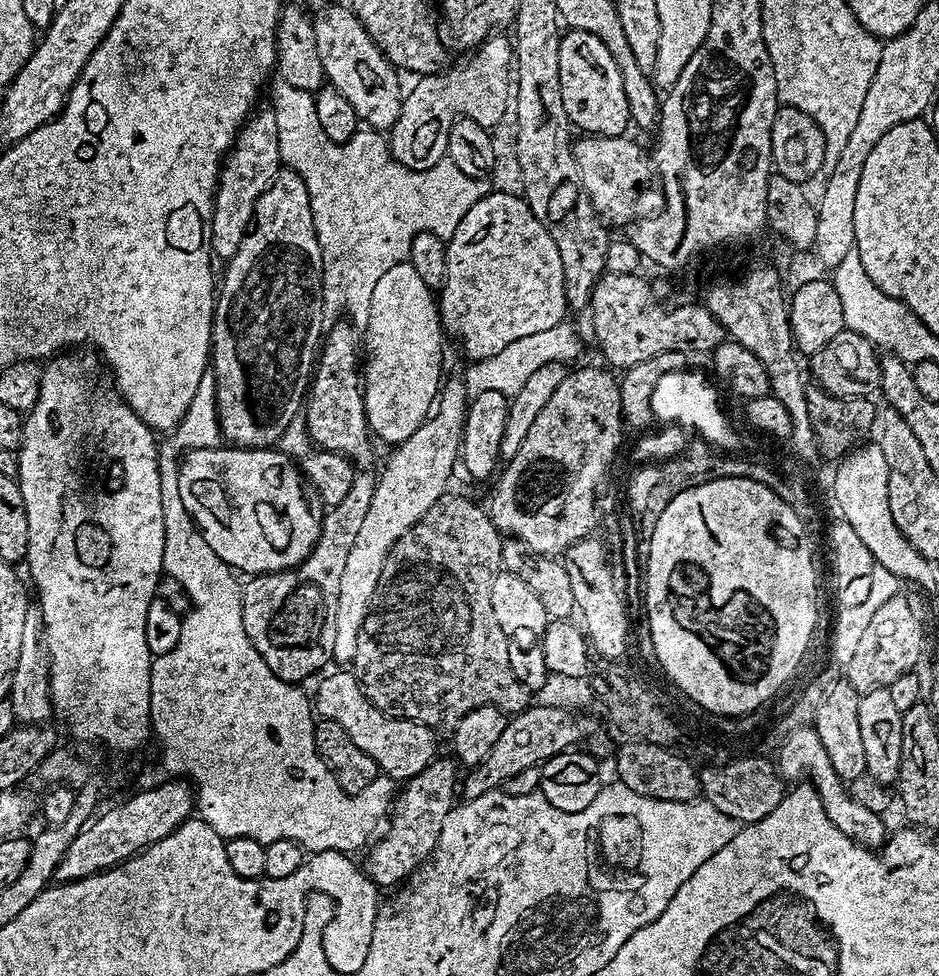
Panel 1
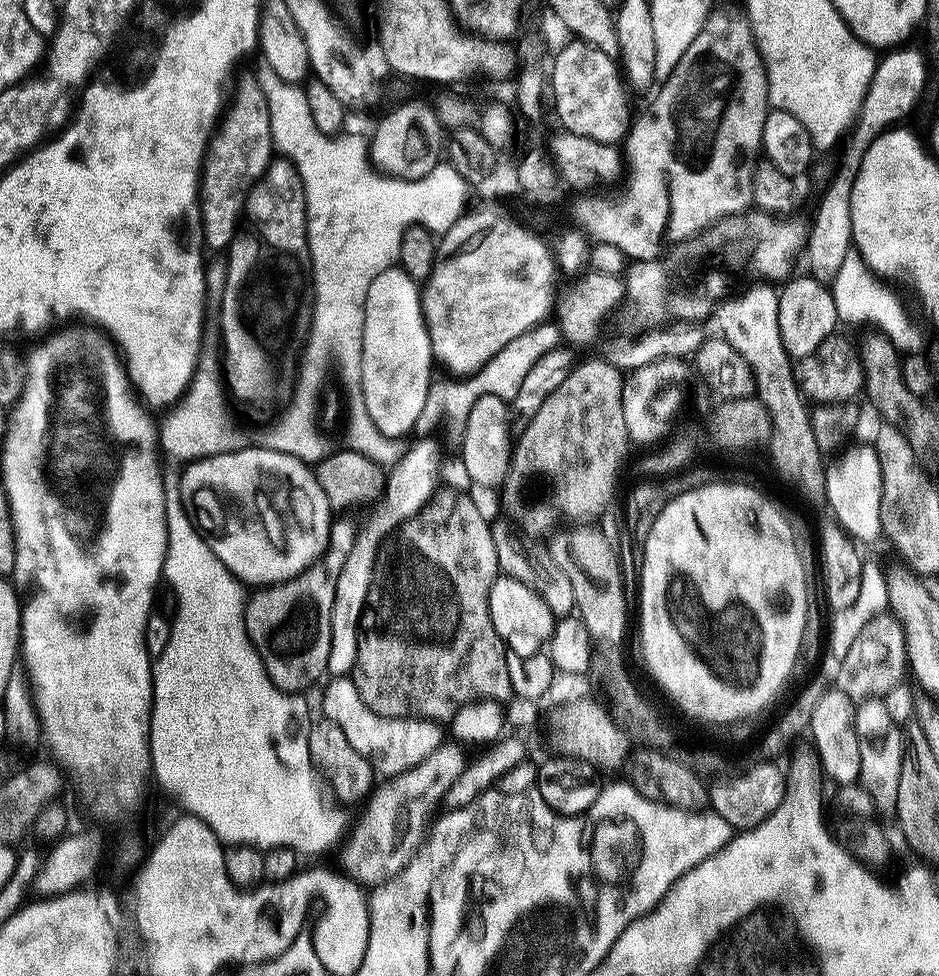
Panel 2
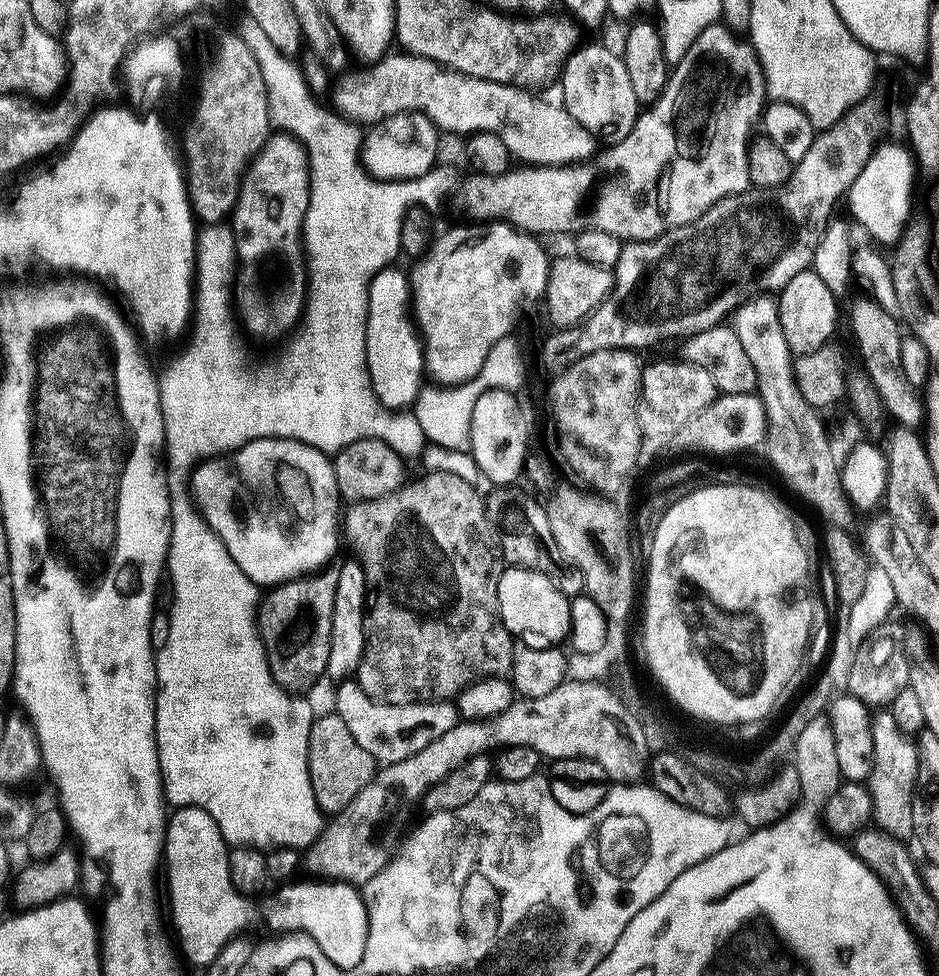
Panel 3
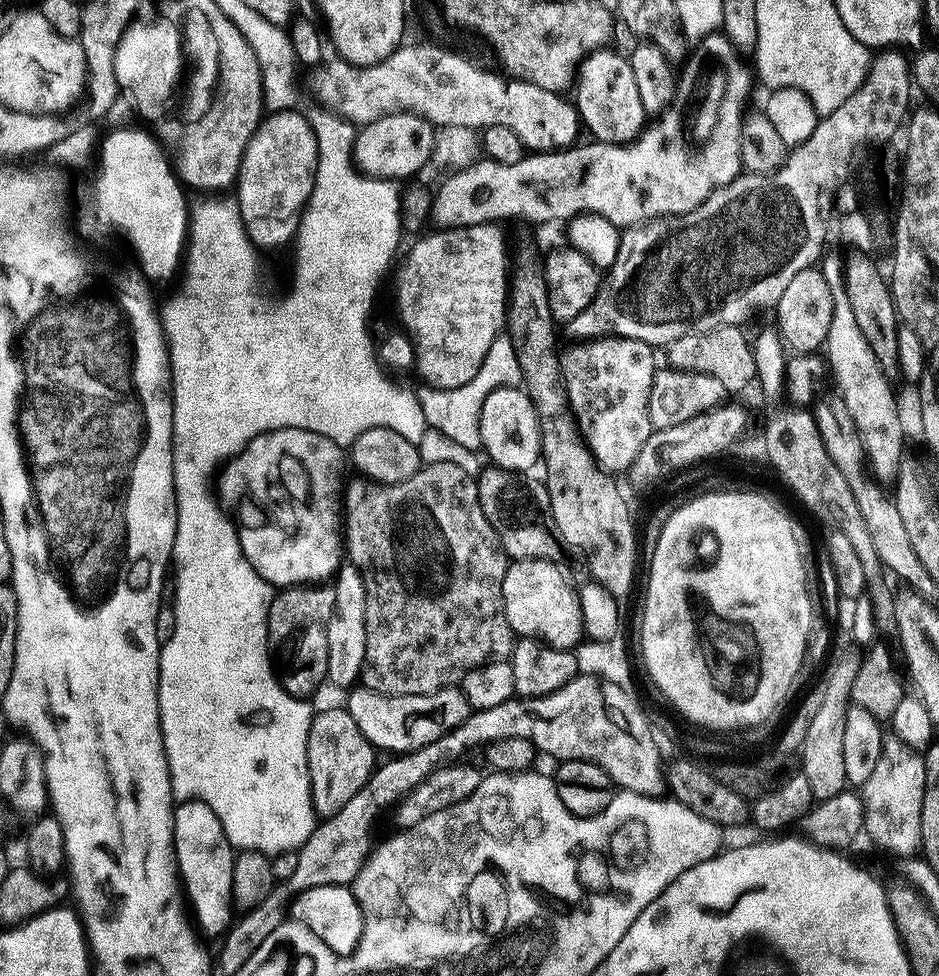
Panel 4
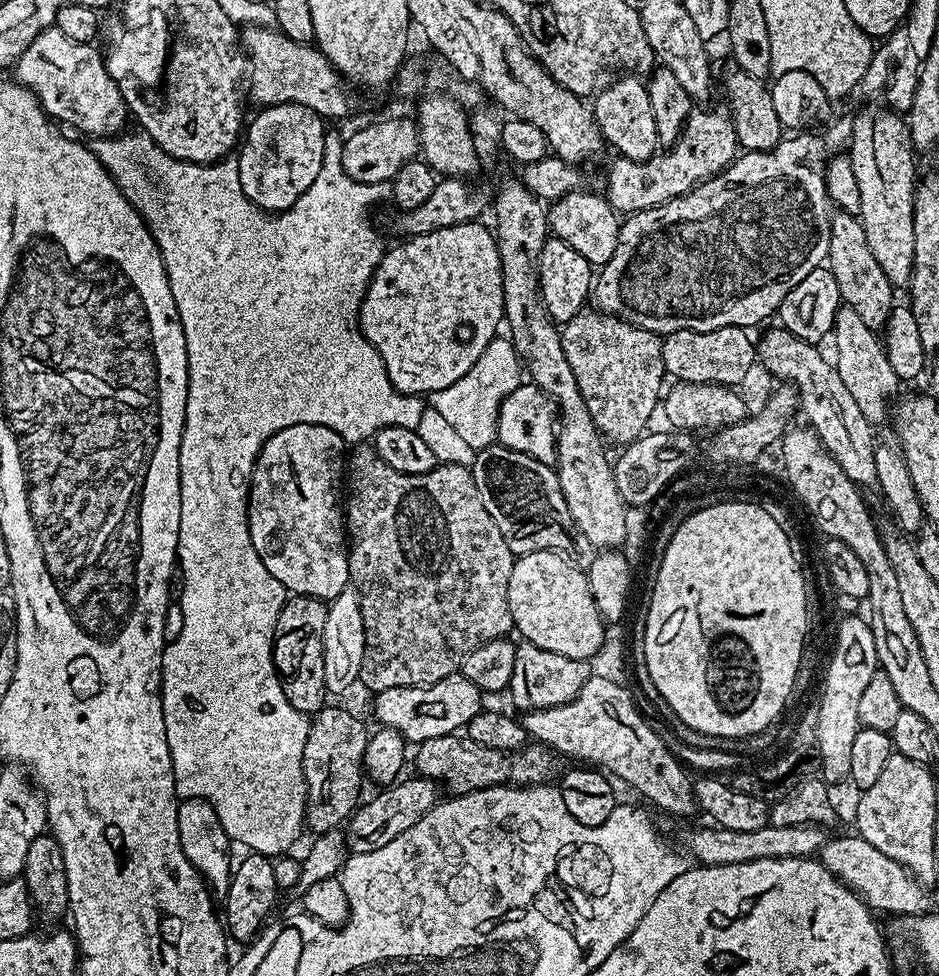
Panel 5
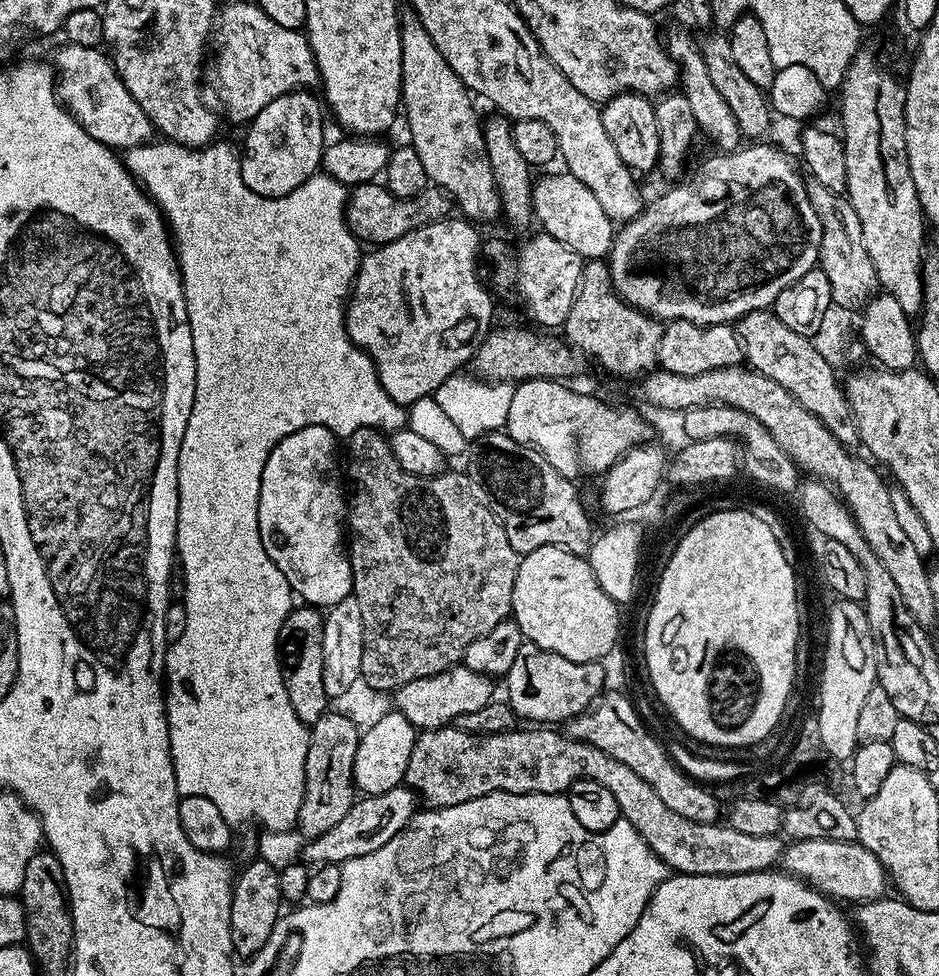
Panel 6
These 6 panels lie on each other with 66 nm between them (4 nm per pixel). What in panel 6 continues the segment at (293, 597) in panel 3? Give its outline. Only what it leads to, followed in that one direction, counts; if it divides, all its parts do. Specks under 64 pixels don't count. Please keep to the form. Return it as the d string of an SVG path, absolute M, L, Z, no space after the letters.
M312 606L293 607L286 622L282 622L280 639L286 698L290 698L290 706L294 706L294 714L298 714L303 724L311 726L314 722L318 722L318 718L322 718L330 708L326 686L322 686L324 616Z

